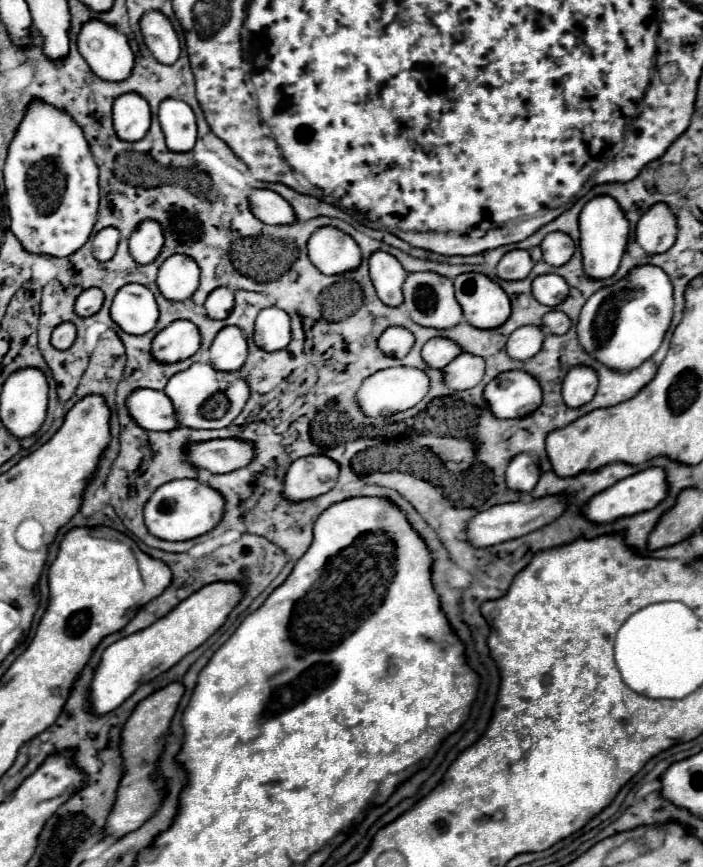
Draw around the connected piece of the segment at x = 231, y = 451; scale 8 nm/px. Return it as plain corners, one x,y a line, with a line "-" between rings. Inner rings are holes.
237,438
197,442
189,446
187,458
199,470
227,474
245,468
253,460
253,444
245,444
245,440

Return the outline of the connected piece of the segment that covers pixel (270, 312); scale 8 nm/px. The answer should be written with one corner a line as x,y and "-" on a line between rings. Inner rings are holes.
277,306
265,308
255,320
255,344
267,352
285,348
291,342
289,314

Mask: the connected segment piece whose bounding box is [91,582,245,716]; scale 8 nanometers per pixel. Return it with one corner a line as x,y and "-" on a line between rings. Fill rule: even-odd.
207,584
205,588
193,592
189,600
181,600
181,604
177,604
177,608
169,612
169,616
157,620
157,624
151,624
149,628
143,628
141,632
135,632
133,636
125,636
111,644
103,652
103,658
91,682
91,710
99,716
115,710
141,684
175,666
185,654
193,652
225,624
229,612
241,602
243,594
245,588
241,588
241,584

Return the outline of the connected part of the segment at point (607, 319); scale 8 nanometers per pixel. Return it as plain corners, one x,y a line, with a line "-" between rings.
653,264
637,266
625,278
597,290
581,310
577,334
581,346
599,362
619,372
629,372
643,364
661,346
673,318
673,284
665,272

